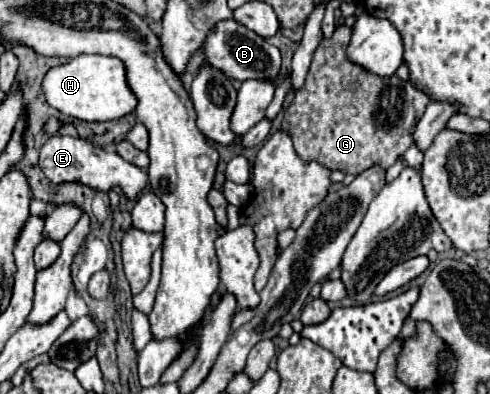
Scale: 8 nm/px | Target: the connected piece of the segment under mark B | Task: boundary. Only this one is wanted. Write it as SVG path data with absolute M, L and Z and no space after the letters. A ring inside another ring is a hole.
M224 19L216 23L216 27L208 33L208 39L204 39L202 51L204 51L204 61L208 65L216 67L218 71L224 71L224 75L236 81L246 81L246 79L276 81L280 73L280 61L282 61L280 51L260 35L250 31L248 27L244 27L242 23L236 23L234 19Z

